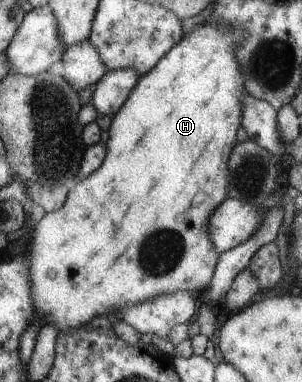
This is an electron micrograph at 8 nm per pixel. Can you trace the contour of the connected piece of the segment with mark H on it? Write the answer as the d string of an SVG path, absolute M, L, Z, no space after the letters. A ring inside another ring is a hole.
M206 23L198 24L168 54L162 57L152 70L139 77L134 89L129 93L128 99L124 101L112 119L107 144L98 142L87 146L82 169L76 183L71 184L64 205L56 211L45 213L40 222L32 229L31 240L27 243L29 245L27 265L29 280L32 283L33 306L35 313L41 319L42 326L46 324L54 326L59 332L78 330L94 318L100 316L115 318L116 313L126 306L136 306L140 302L148 302L162 294L183 291L199 297L208 289L220 259L217 247L211 240L209 219L217 211L217 207L229 197L228 160L237 144L238 135L236 133L240 129L243 106L241 99L244 94L248 94L241 67L235 58L235 49L240 40L241 38L230 27L226 30Z

